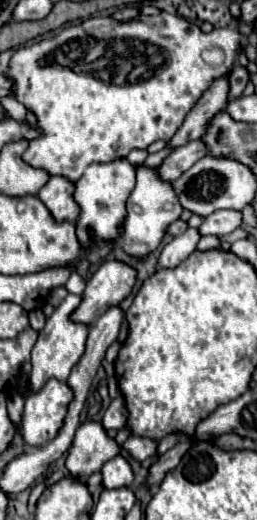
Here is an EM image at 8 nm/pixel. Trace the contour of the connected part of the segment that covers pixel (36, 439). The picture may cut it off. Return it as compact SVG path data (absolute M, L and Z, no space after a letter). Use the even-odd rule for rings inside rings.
M50 379L38 395L26 397L22 417L22 439L28 445L46 445L52 441L64 425L68 403L74 399L74 391L68 383Z

